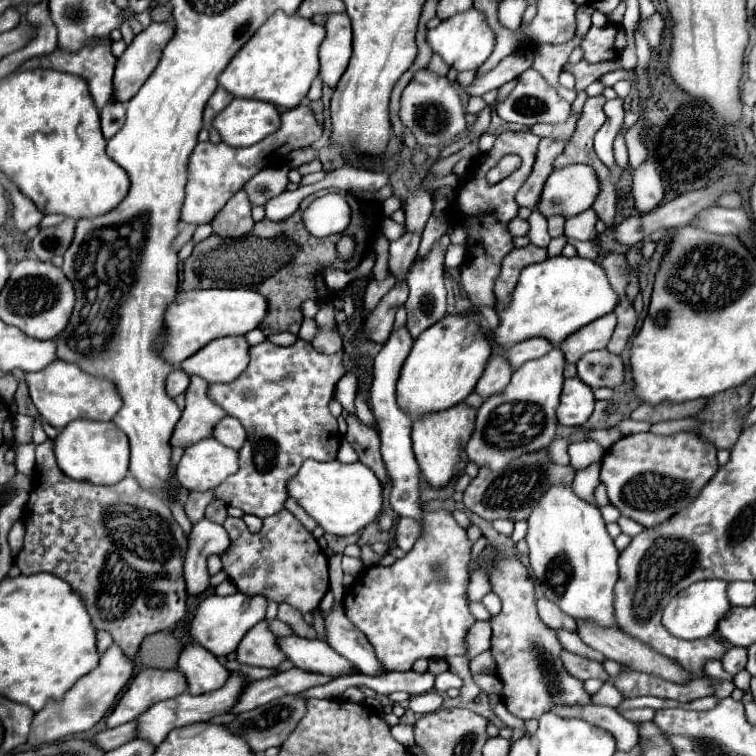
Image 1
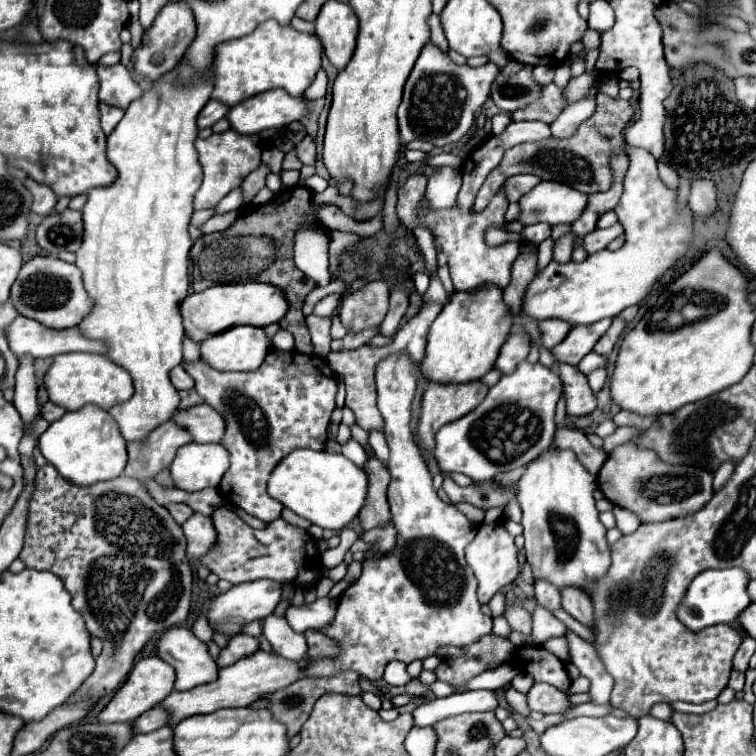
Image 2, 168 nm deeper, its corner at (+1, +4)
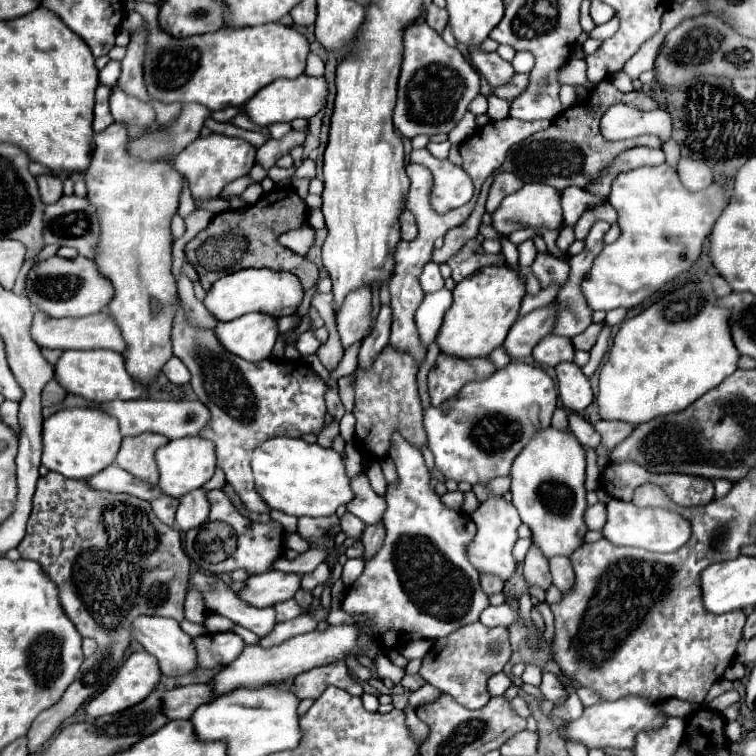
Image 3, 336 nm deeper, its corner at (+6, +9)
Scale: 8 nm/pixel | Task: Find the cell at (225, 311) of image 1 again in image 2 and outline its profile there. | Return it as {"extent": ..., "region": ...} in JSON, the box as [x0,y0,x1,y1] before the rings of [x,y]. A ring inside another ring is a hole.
{"extent":[180,283,286,343],"region":[[[230,283],[230,285],[214,285],[200,293],[188,295],[180,303],[180,313],[184,319],[186,337],[202,343],[210,335],[222,333],[232,329],[234,325],[252,325],[252,327],[266,327],[276,323],[286,313],[286,299],[284,293],[266,283]]]}

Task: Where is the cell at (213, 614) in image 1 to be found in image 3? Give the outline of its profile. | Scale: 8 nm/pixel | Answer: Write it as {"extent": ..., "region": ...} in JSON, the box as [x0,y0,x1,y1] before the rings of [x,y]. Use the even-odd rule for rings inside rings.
{"extent":[239,570,301,608],"region":[[[269,570],[263,574],[251,576],[247,580],[245,590],[241,590],[239,596],[251,606],[267,608],[267,606],[275,606],[277,602],[293,598],[299,588],[301,588],[299,574],[285,574],[285,572]]]}

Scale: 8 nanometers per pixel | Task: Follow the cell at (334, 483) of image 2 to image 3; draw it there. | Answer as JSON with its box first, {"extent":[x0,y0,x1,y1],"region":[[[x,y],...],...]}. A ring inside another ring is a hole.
{"extent":[251,438,353,516],"region":[[[269,438],[251,454],[255,490],[269,506],[291,516],[331,516],[341,504],[353,500],[343,458],[333,448],[307,444],[301,438]]]}

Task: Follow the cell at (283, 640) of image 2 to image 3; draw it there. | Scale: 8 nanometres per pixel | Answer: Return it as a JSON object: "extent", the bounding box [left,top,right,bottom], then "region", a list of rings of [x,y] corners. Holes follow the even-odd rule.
{"extent":[189,574,275,638],"region":[[[191,574],[189,586],[195,588],[205,602],[205,608],[209,612],[221,614],[229,618],[233,624],[239,624],[251,632],[255,632],[259,638],[267,636],[271,628],[275,626],[275,612],[273,608],[255,608],[249,606],[245,600],[239,598],[231,586],[221,580],[215,574]]]}

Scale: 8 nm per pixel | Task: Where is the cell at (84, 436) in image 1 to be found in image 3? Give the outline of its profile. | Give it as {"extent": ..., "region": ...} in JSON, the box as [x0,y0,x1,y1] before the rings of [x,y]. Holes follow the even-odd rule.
{"extent":[41,408,121,480],"region":[[[63,408],[43,420],[43,456],[41,464],[47,470],[59,472],[65,478],[87,480],[99,470],[105,470],[115,462],[117,450],[121,446],[121,432],[117,418],[111,418],[95,408]]]}

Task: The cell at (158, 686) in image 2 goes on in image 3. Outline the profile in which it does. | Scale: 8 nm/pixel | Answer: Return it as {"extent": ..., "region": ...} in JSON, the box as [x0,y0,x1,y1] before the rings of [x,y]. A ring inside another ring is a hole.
{"extent":[85,652,161,718],"region":[[[133,652],[125,664],[117,670],[115,678],[105,686],[105,690],[101,694],[97,694],[93,700],[87,702],[85,706],[85,712],[87,716],[91,718],[99,718],[99,716],[105,716],[105,714],[117,714],[125,708],[131,708],[135,706],[137,702],[145,700],[157,686],[159,682],[159,676],[161,676],[161,670],[159,670],[159,664],[153,656],[149,656],[147,652]]]}

